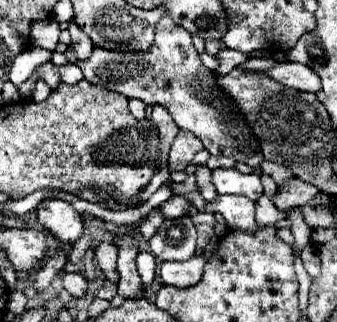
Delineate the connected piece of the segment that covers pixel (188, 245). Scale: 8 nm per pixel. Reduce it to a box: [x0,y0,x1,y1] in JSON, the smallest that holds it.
[150,215,196,261]

